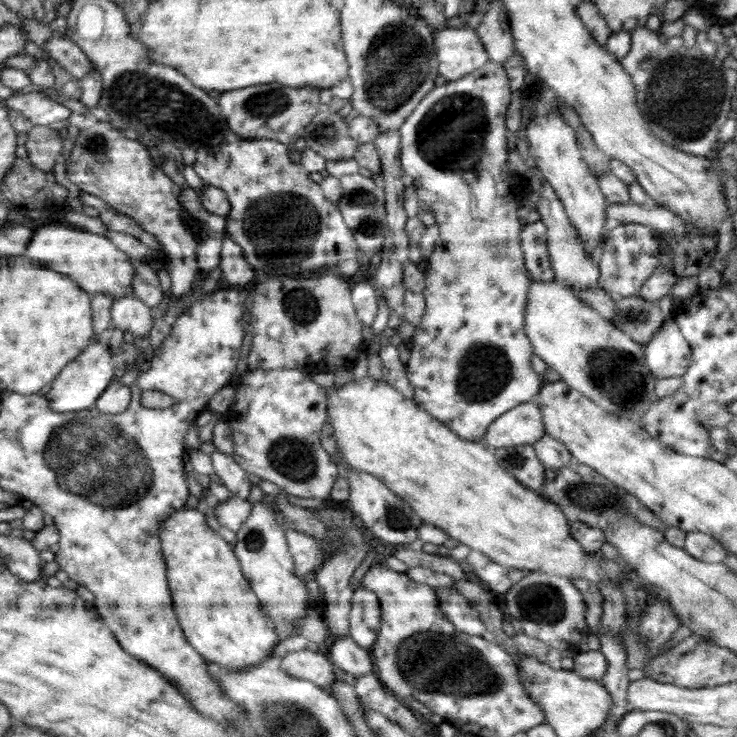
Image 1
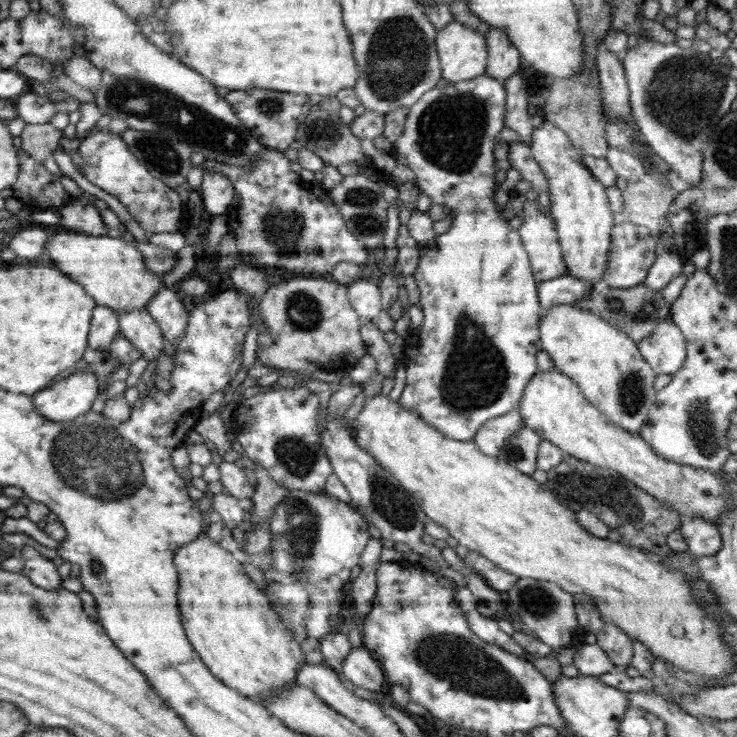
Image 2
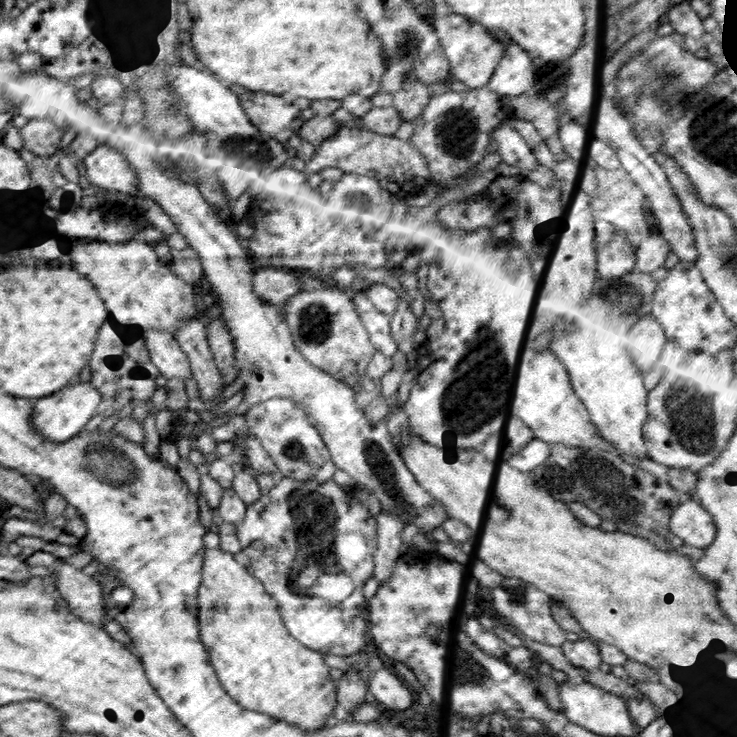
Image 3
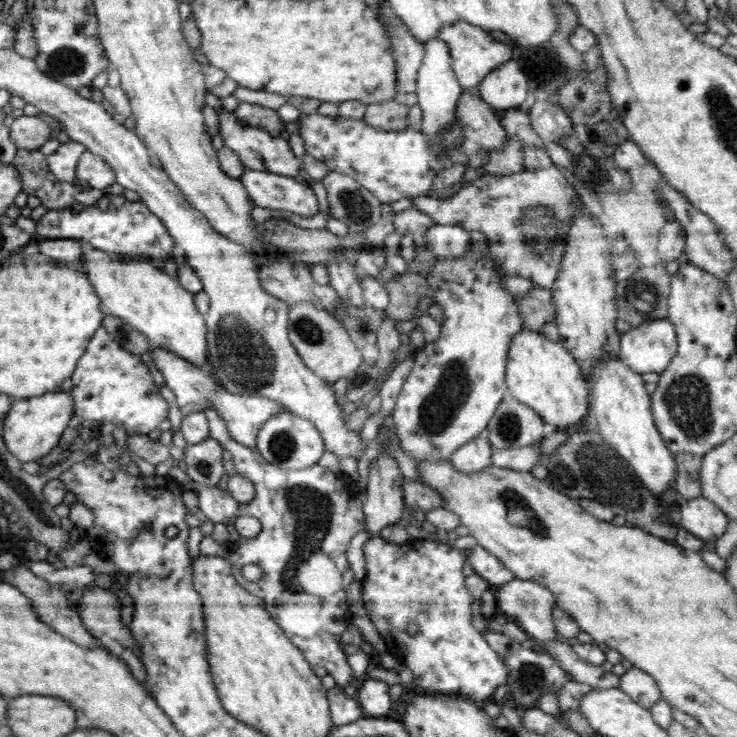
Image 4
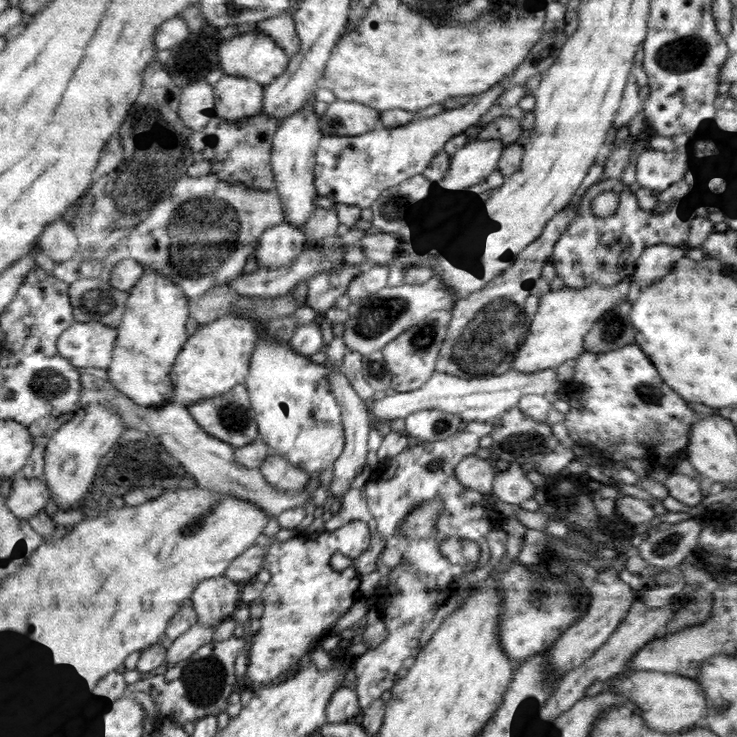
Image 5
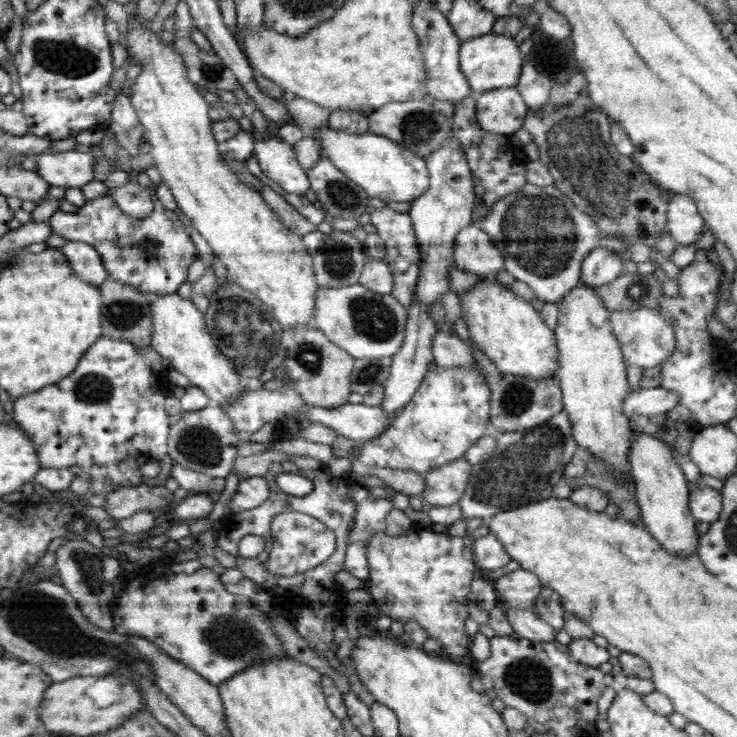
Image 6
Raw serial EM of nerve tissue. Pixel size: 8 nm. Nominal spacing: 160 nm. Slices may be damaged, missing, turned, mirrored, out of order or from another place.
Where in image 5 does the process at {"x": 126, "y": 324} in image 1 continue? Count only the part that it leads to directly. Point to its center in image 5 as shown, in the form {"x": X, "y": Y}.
{"x": 480, "y": 399}

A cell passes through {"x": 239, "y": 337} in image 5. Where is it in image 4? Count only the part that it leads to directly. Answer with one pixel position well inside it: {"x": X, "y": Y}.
{"x": 542, "y": 374}

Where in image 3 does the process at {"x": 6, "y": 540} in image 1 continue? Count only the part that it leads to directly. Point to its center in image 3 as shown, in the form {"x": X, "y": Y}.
{"x": 82, "y": 591}

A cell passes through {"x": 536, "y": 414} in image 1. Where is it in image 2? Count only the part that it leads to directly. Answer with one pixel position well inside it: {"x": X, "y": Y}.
{"x": 492, "y": 434}

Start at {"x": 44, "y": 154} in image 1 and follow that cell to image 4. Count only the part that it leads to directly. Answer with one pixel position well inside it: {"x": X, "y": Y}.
{"x": 29, "y": 132}

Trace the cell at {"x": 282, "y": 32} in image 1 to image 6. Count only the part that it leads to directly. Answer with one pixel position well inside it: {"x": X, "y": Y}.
{"x": 368, "y": 55}

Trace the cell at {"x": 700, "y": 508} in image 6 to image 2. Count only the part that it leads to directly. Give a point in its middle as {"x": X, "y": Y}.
{"x": 703, "y": 539}

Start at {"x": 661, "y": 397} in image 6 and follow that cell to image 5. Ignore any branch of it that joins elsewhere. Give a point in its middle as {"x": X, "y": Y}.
{"x": 209, "y": 461}

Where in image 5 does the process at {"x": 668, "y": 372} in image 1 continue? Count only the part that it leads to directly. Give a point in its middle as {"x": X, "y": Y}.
{"x": 85, "y": 344}

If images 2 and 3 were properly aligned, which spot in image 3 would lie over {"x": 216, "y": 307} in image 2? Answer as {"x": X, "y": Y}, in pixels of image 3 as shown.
{"x": 225, "y": 310}

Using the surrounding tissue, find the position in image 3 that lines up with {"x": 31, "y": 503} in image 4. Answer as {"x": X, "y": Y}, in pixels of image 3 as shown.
{"x": 42, "y": 506}

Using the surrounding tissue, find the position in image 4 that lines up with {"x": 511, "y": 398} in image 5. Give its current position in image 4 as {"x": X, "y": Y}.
{"x": 215, "y": 408}

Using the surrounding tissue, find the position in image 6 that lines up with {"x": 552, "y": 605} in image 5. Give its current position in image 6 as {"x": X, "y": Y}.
{"x": 174, "y": 617}

